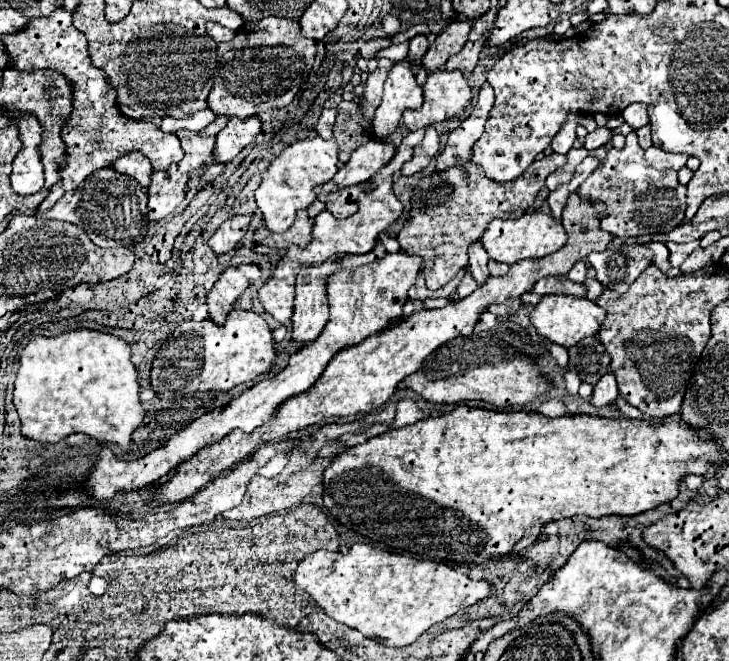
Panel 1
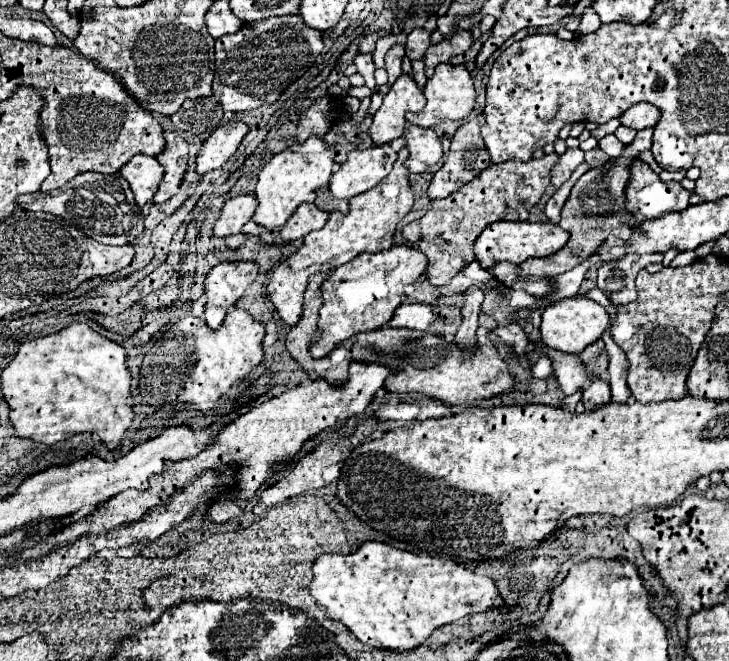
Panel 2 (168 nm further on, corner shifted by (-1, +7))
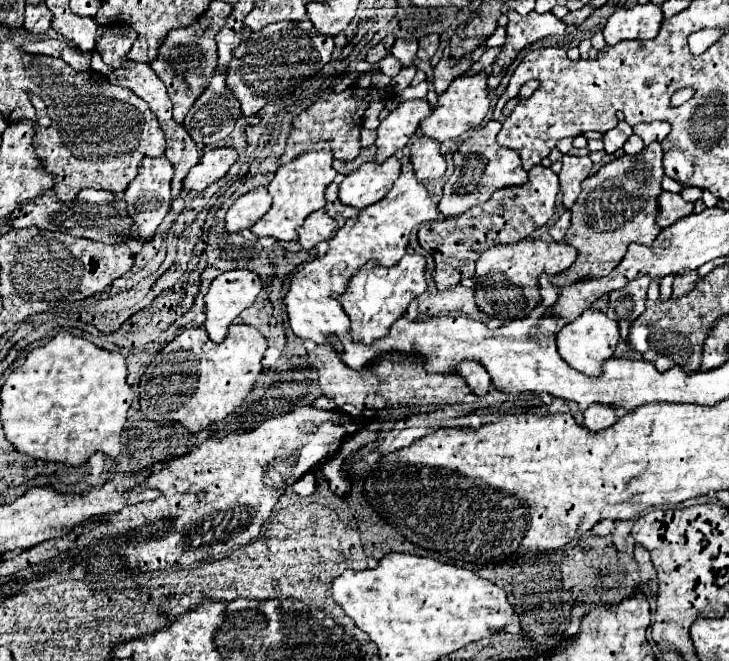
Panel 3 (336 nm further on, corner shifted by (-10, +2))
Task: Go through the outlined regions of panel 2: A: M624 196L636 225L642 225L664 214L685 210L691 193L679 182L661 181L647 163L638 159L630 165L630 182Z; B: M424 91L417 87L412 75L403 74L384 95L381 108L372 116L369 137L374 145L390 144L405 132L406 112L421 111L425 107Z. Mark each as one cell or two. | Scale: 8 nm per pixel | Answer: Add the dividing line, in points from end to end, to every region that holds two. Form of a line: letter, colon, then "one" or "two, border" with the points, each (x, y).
A: one
B: one

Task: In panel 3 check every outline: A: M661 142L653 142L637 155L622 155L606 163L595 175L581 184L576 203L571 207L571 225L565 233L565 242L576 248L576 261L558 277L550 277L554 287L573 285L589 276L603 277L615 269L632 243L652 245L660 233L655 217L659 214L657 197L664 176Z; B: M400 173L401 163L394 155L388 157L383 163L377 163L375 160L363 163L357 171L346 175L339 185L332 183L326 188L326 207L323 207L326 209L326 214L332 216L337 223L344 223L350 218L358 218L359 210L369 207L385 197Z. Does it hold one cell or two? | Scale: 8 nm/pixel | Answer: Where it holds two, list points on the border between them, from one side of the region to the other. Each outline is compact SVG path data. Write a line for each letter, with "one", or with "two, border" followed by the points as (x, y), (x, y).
A: one
B: two, border (339, 185), (337, 190), (338, 198), (344, 204), (348, 204), (358, 210)

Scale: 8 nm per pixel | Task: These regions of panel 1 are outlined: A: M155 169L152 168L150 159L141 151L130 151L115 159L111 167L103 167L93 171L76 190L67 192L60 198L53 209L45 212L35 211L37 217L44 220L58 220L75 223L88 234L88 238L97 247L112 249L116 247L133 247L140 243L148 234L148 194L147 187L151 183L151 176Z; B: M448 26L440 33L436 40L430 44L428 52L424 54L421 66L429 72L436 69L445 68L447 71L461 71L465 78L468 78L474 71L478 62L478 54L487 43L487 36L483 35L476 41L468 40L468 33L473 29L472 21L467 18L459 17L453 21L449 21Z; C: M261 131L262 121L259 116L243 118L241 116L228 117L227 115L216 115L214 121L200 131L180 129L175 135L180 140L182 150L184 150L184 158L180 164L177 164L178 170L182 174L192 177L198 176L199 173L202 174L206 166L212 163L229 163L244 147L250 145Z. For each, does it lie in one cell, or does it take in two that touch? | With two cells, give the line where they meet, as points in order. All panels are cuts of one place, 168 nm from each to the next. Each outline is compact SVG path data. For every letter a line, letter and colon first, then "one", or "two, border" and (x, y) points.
A: two, border (111, 167), (131, 175), (145, 189)
B: two, border (468, 41), (446, 60), (445, 67)
C: two, border (230, 117), (215, 135), (212, 153), (212, 160), (214, 162)

